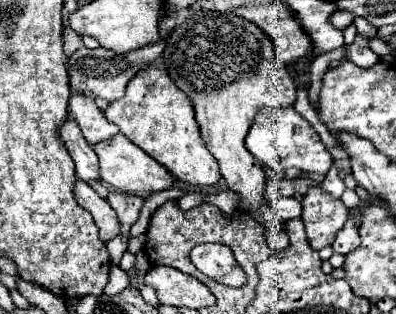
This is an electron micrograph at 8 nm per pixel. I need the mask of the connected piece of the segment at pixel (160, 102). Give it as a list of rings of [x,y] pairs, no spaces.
[[[148,66],[142,74],[136,74],[136,78],[128,82],[124,98],[112,102],[104,114],[108,122],[116,124],[130,142],[160,162],[174,178],[198,188],[212,186],[220,180],[218,166],[200,140],[192,102],[180,88],[176,88],[166,70]]]

